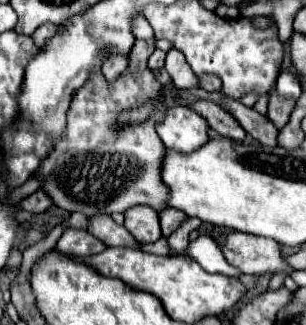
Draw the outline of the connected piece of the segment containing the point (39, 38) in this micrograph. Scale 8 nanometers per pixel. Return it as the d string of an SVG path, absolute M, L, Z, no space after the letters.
M44 24L44 26L40 26L34 34L32 34L32 40L34 40L34 44L36 44L36 48L40 48L40 46L44 46L44 42L50 38L50 34L52 32L56 32L58 30L58 26L56 24Z

